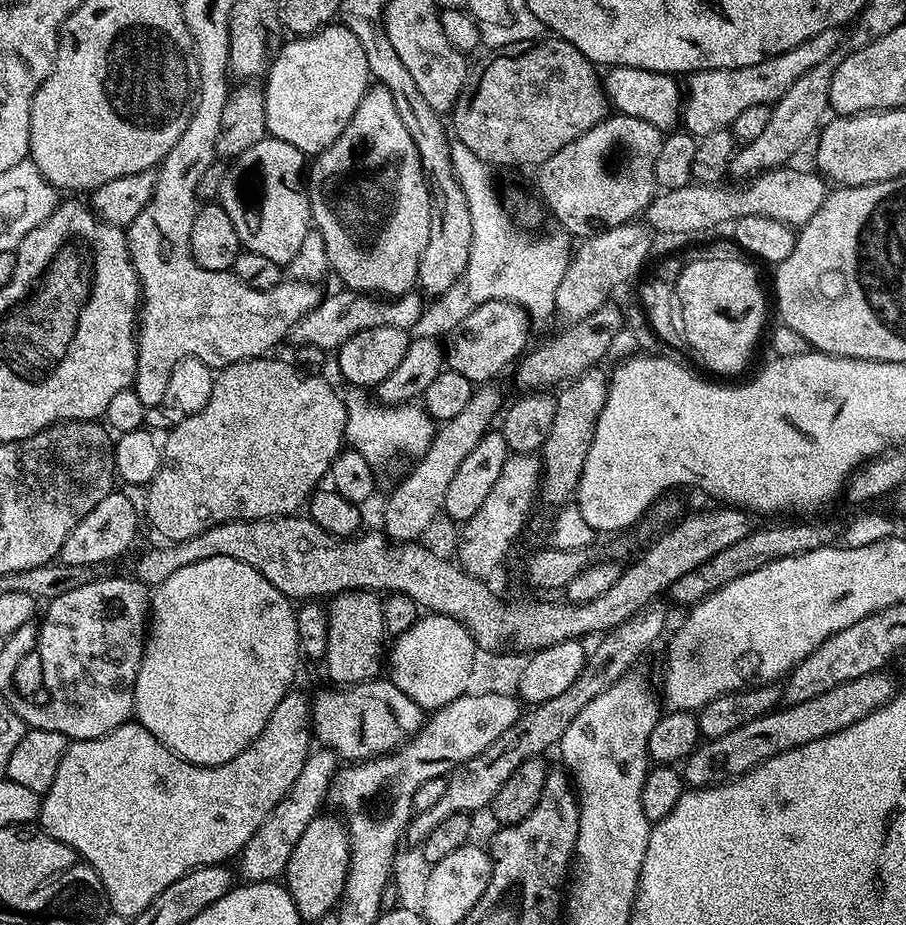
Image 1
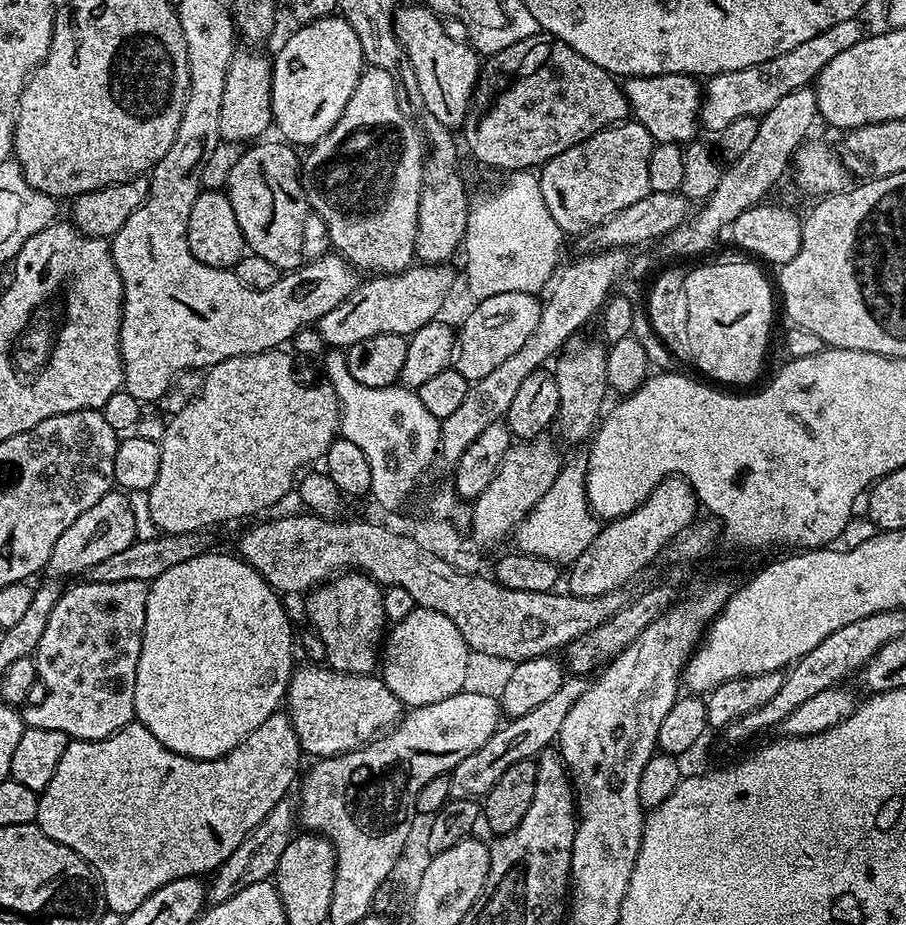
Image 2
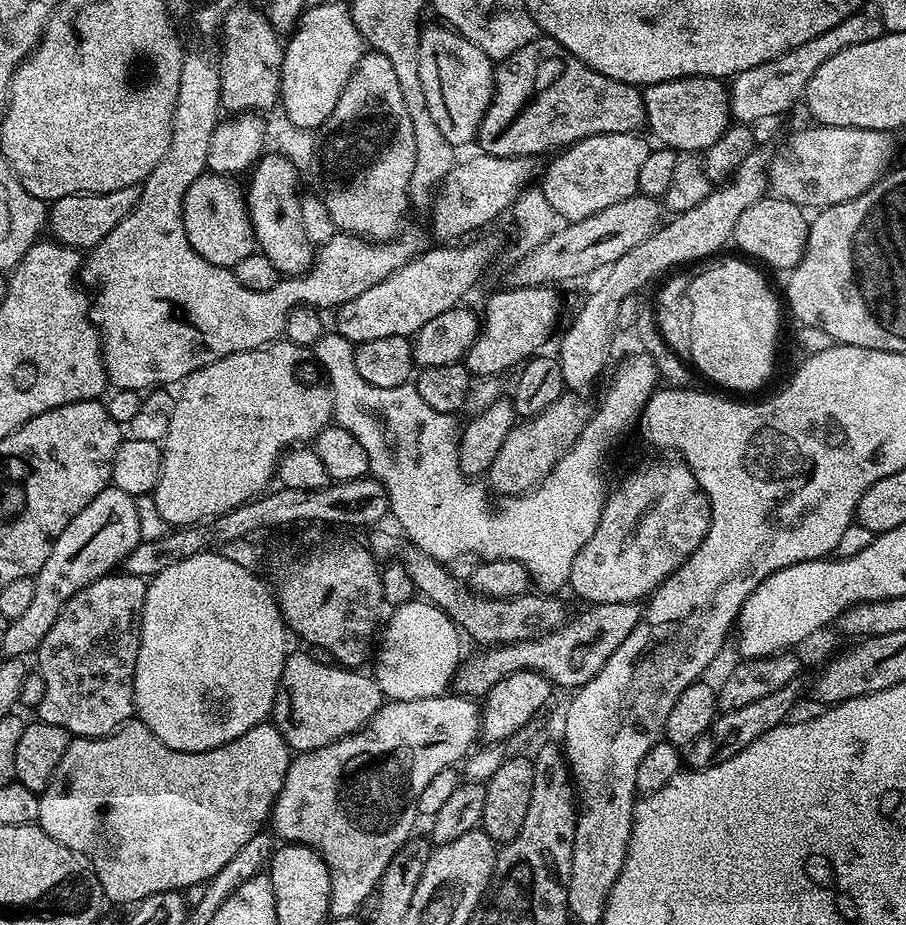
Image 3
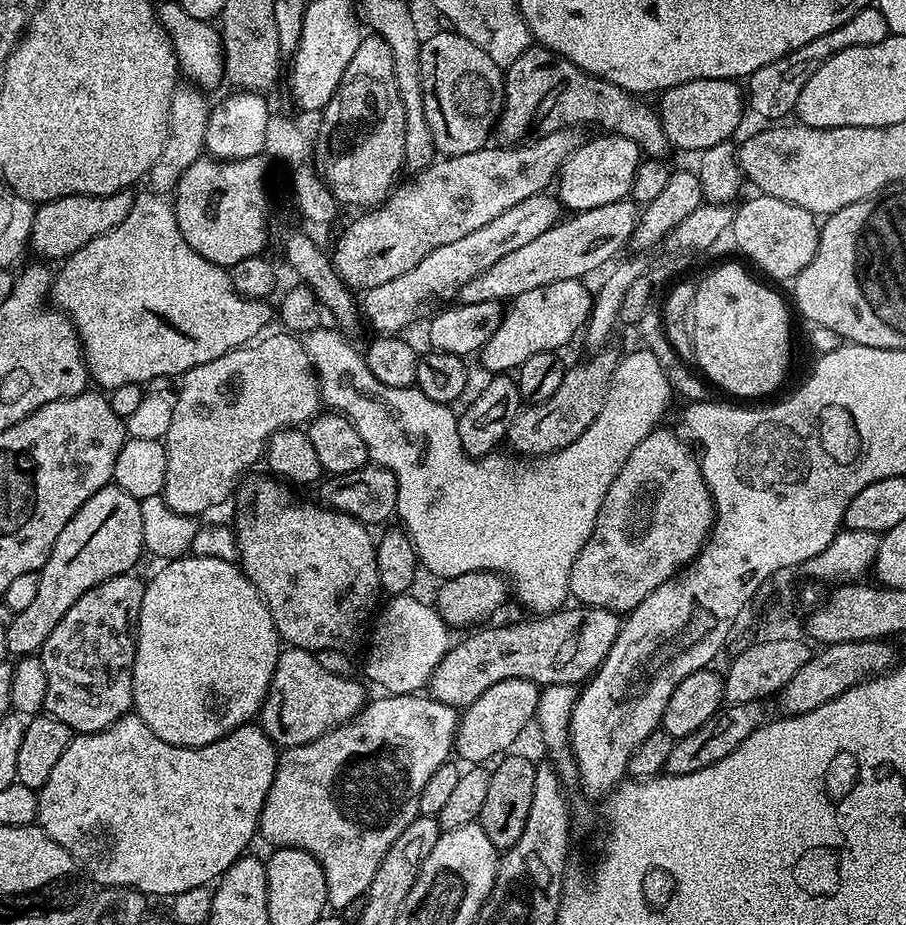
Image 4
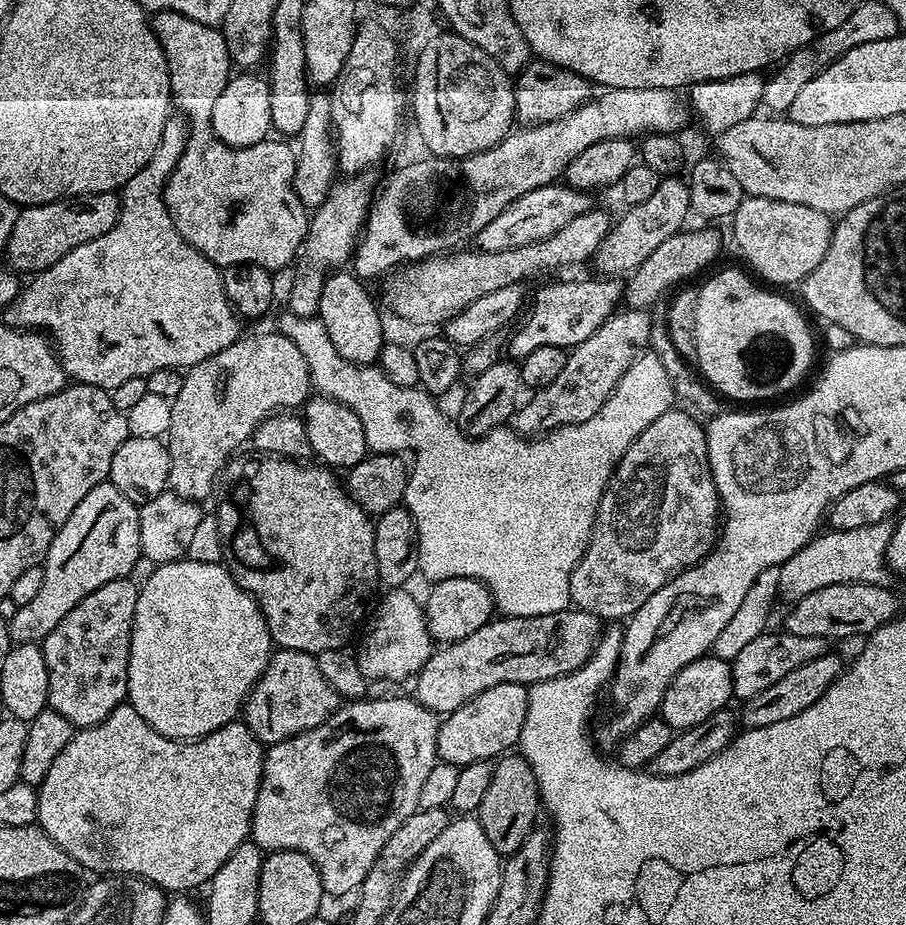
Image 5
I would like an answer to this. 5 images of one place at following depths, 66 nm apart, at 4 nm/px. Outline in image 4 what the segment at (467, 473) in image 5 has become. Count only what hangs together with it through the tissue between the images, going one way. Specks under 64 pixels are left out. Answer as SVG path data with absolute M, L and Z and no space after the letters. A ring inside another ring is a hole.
M321 326L312 332L303 333L302 336L304 349L312 359L312 367L317 380L320 381L320 399L331 411L339 412L340 415L346 417L354 426L354 430L358 430L362 442L366 442L369 461L389 468L394 474L398 486L396 516L398 520L401 520L399 523L402 525L403 531L407 532L409 538L414 542L416 558L422 565L423 571L425 568L426 571L440 576L439 578L457 576L467 572L498 572L510 579L515 599L517 596L526 607L533 611L531 613L548 615L551 612L559 611L569 601L571 595L569 590L570 570L573 569L574 559L581 553L582 547L586 546L586 542L594 530L594 522L598 518L598 510L606 498L606 490L610 486L610 482L614 482L614 478L618 478L618 470L622 470L622 466L626 462L626 458L630 458L634 446L638 446L638 442L642 442L642 438L646 438L646 434L650 434L663 421L660 419L663 418L668 403L674 400L672 383L666 378L666 370L662 370L662 362L658 362L658 358L654 358L654 354L643 346L637 347L637 352L621 355L617 359L616 368L612 371L612 384L608 388L608 397L602 410L598 410L598 418L594 418L594 422L590 422L590 426L585 432L578 438L574 438L574 442L570 442L565 448L560 448L549 456L535 458L517 458L512 454L507 454L508 456L491 454L473 458L462 450L462 442L458 438L458 426L456 425L458 416L455 411L452 413L453 409L449 405L430 402L430 398L426 398L426 394L422 394L415 386L410 388L382 386L382 382L378 382L374 378L374 374L370 374L370 366L366 366L363 351L359 347L356 349L344 337L347 335L339 327L331 327Z

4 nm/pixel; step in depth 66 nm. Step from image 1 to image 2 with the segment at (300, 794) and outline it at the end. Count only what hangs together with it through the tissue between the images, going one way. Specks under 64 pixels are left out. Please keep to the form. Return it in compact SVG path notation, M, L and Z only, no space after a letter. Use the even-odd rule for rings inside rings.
M288 798L280 800L266 818L255 827L255 830L243 839L241 845L230 854L226 862L213 873L211 877L213 880L212 882L210 880L207 885L206 902L209 907L221 905L247 886L271 879L275 875L278 861L296 832L296 806L293 801L292 803L290 801L291 799Z

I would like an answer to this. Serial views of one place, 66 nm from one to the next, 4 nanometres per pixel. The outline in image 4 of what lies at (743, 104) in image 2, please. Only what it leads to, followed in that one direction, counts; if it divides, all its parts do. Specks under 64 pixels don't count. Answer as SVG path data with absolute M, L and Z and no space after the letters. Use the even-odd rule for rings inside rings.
M879 7L862 9L854 14L854 18L850 18L850 22L842 22L838 30L830 30L830 34L822 34L822 38L814 38L814 42L806 42L806 46L798 46L798 50L778 58L778 62L766 62L766 66L754 70L754 74L746 80L747 107L751 111L753 108L762 119L768 120L764 122L780 122L783 116L791 117L798 102L798 94L802 94L802 86L806 86L806 82L810 82L815 72L827 60L834 58L834 54L854 46L874 46L889 35L886 18L882 18Z

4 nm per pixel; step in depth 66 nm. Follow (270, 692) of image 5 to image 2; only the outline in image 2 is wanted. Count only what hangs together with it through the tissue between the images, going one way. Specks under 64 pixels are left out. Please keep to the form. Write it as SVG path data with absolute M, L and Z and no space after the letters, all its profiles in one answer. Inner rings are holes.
M309 663L308 668L297 667L292 673L292 680L288 684L286 697L286 711L290 722L294 726L294 734L298 734L301 753L312 755L312 758L337 756L343 752L353 752L375 740L377 735L391 729L402 715L402 705L398 698L394 698L390 686L386 686L383 678L376 674L355 676L345 672L335 672L331 666L321 666Z

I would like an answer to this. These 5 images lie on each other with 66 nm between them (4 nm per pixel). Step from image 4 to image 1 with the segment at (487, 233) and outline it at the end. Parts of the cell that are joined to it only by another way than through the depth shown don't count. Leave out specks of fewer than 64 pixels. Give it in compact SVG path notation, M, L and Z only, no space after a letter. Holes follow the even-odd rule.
M340 290L340 293L321 299L318 307L306 314L302 322L292 327L290 340L293 345L309 344L325 350L339 350L339 348L354 334L362 330L370 330L378 326L394 326L405 330L420 320L420 310L424 308L423 299L414 292L397 298L377 298L366 294L355 294L350 290Z

